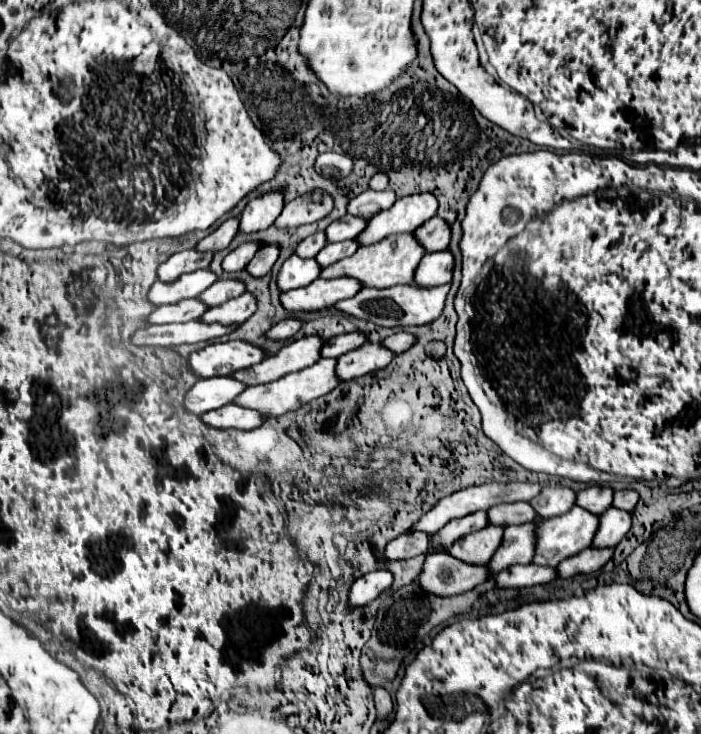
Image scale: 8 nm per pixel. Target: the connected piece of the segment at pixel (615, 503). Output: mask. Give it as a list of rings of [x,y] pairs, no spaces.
[[[616,491],[614,499],[612,499],[612,507],[632,513],[636,501],[638,501],[638,493],[636,491]]]

